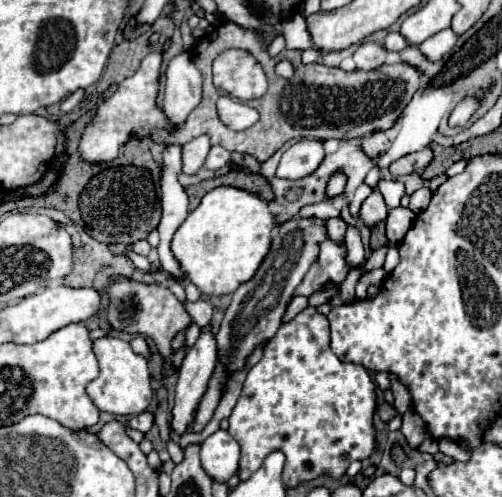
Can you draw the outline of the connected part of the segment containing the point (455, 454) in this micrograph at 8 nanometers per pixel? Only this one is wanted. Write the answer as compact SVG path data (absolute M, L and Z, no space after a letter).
M437 440L439 451L461 462L467 462L470 454L461 449L457 443L451 440Z

